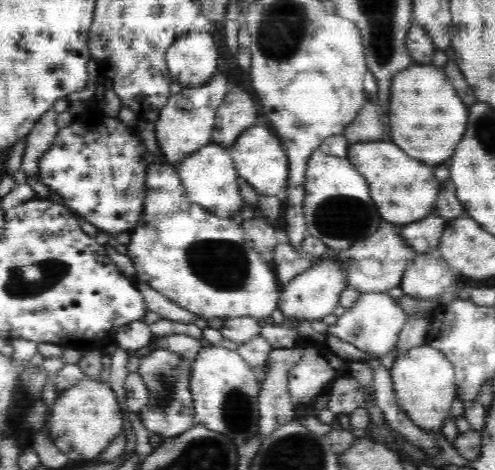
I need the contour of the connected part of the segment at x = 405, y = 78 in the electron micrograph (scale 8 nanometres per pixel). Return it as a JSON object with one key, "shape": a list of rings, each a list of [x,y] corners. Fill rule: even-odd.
{"shape":[[[416,66],[398,72],[390,88],[390,128],[392,140],[408,156],[426,164],[438,164],[452,158],[458,142],[464,136],[468,108],[458,98],[456,90],[444,74],[434,66]]]}

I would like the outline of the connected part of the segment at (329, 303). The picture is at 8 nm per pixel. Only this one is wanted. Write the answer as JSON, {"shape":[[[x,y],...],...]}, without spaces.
{"shape":[[[322,257],[302,274],[294,276],[281,289],[278,306],[284,317],[298,320],[321,320],[323,316],[332,314],[341,294],[348,288],[348,279],[344,267],[334,257]]]}

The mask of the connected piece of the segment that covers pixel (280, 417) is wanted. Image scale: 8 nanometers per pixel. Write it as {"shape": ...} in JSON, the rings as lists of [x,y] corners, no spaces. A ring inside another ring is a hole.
{"shape":[[[303,347],[276,348],[267,362],[268,372],[259,390],[259,434],[268,436],[282,424],[295,420],[298,415],[290,402],[288,371],[302,356]]]}

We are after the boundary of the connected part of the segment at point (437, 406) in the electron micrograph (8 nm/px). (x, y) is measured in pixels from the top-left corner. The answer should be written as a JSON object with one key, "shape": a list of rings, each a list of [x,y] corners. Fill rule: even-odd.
{"shape":[[[428,342],[415,347],[404,354],[390,356],[389,371],[397,401],[417,427],[430,433],[440,432],[457,396],[455,368],[446,355]]]}

